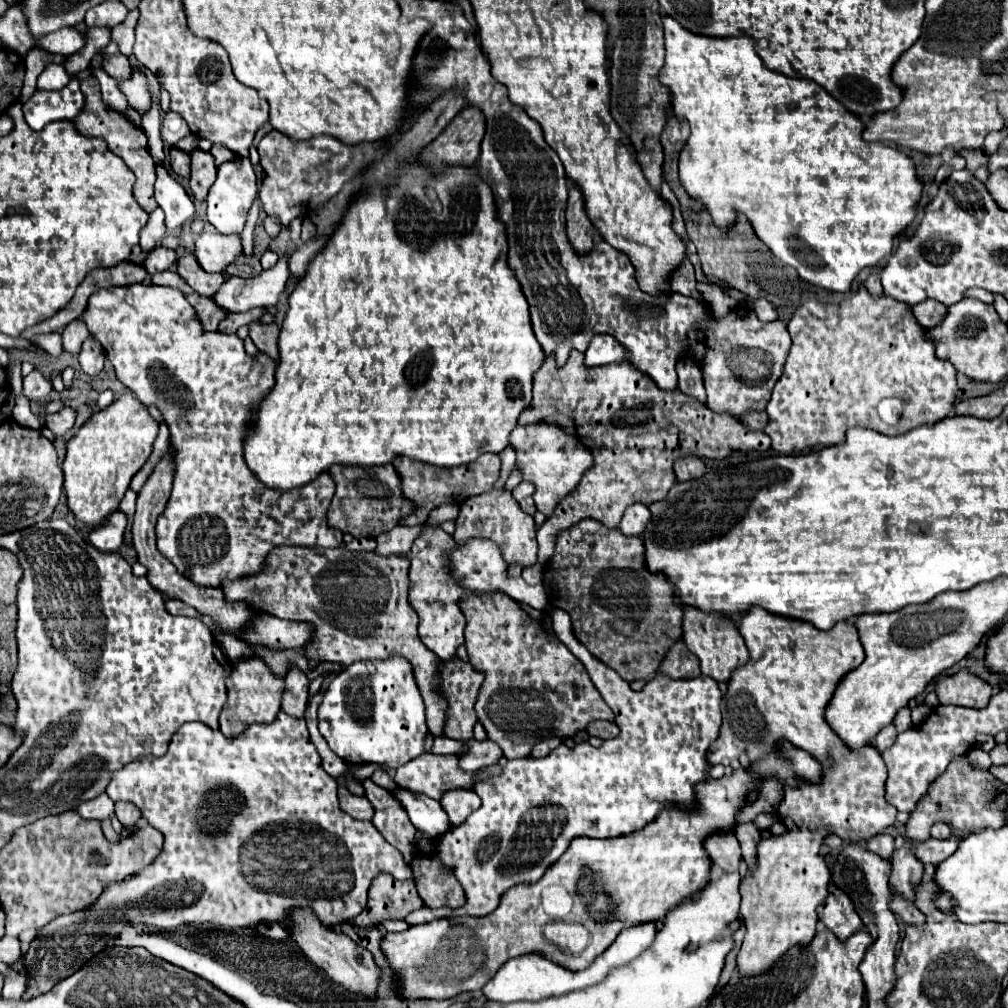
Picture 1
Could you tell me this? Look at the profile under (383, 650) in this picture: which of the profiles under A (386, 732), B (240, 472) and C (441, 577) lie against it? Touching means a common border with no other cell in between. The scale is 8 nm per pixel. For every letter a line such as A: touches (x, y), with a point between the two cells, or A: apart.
A: touches (413, 675)
B: touches (276, 547)
C: touches (416, 613)

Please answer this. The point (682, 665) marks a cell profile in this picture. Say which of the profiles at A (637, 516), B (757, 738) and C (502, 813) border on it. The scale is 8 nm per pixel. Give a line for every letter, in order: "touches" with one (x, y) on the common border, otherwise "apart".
A: apart
B: apart
C: touches (677, 678)

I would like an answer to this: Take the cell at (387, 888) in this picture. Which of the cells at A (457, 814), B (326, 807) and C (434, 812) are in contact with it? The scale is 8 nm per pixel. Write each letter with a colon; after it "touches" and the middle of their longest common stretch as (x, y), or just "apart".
A: apart
B: touches (371, 884)
C: apart

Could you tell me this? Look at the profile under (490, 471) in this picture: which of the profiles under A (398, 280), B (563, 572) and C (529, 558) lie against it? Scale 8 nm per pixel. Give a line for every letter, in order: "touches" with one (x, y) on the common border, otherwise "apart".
A: touches (443, 467)
B: apart
C: touches (476, 495)

